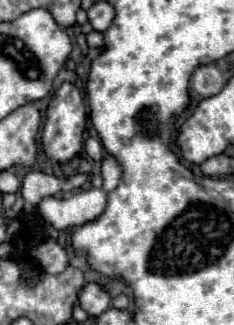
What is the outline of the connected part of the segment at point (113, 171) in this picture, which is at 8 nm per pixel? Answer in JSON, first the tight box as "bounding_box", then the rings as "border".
{"bounding_box":[102,157,121,193],"border":[[[104,157],[104,161],[102,161],[102,177],[104,177],[104,185],[102,185],[102,189],[107,193],[116,189],[121,176],[121,165],[117,161],[114,161],[112,157]]]}

